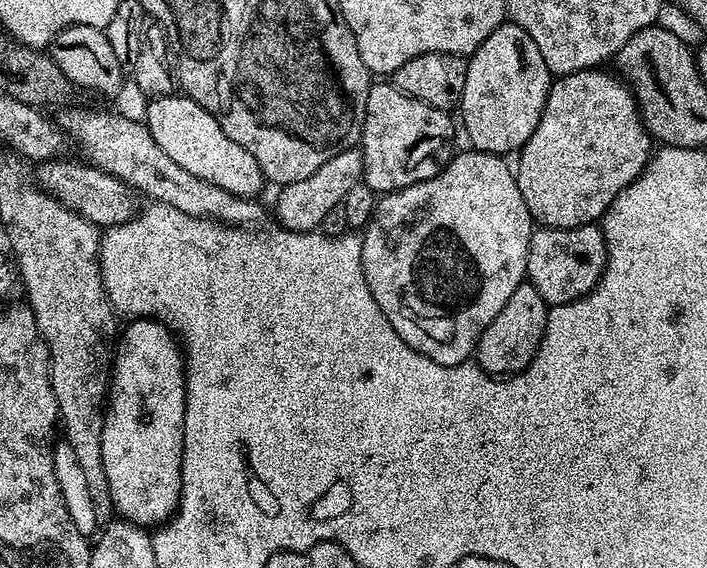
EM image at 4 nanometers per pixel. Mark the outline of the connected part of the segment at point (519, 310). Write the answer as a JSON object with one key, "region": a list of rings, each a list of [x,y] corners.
{"region":[[[527,282],[520,284],[518,290],[510,294],[506,306],[498,310],[498,318],[494,318],[490,326],[486,326],[482,338],[476,343],[475,363],[489,376],[497,378],[507,378],[523,372],[536,357],[536,351],[542,342],[549,307],[535,286]]]}

